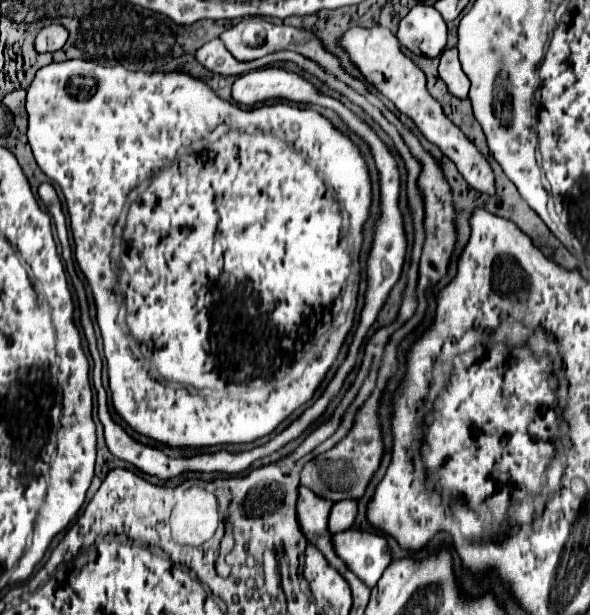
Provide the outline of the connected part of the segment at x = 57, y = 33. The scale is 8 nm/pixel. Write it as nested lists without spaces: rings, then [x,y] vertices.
[[[51,24],[37,34],[35,50],[37,52],[55,52],[55,50],[63,48],[65,42],[67,42],[67,30],[59,24]]]

